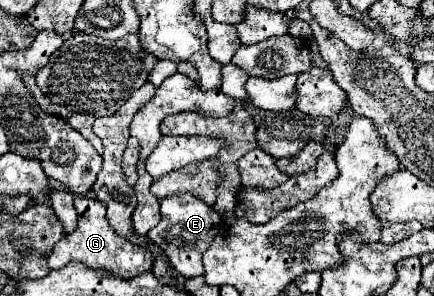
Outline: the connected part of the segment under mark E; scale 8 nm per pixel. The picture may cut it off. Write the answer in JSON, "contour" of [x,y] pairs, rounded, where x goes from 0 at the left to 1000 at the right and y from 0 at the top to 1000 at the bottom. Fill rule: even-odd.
{"contour":[[[406,655],[392,669],[378,669],[369,689],[373,743],[341,784],[341,804],[369,831],[382,851],[382,872],[392,899],[424,939],[447,939],[470,926],[465,899],[465,858],[488,824],[488,804],[507,777],[512,730],[488,709],[475,682],[461,682],[442,655]]]}

